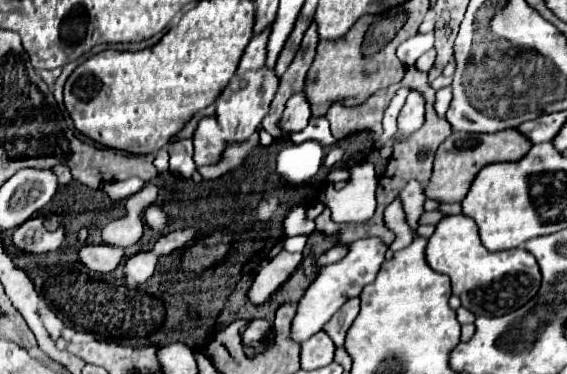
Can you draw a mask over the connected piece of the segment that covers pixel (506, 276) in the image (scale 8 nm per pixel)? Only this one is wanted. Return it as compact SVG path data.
M448 215L438 225L426 245L426 261L452 279L452 293L460 297L462 307L474 315L498 317L520 309L528 303L540 287L540 269L532 253L518 247L514 251L486 251L478 239L474 219L466 215Z

